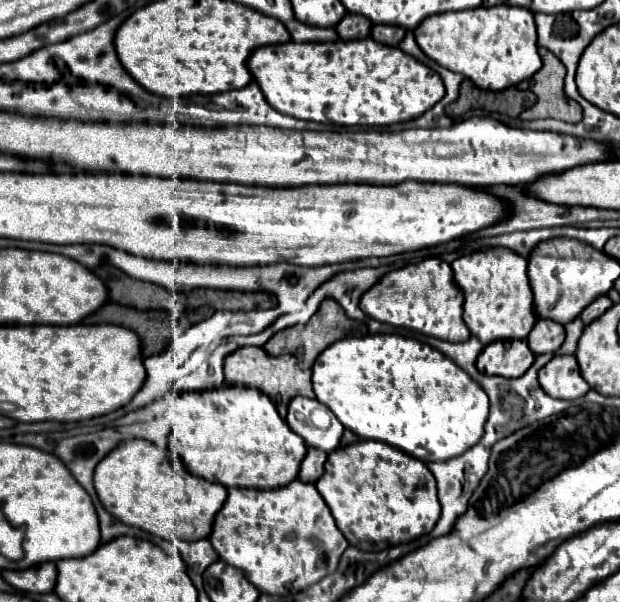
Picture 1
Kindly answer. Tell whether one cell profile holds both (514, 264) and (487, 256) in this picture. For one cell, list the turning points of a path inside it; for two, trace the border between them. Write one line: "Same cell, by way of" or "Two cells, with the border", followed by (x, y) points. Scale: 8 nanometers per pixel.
Same cell, by way of (508, 258)

